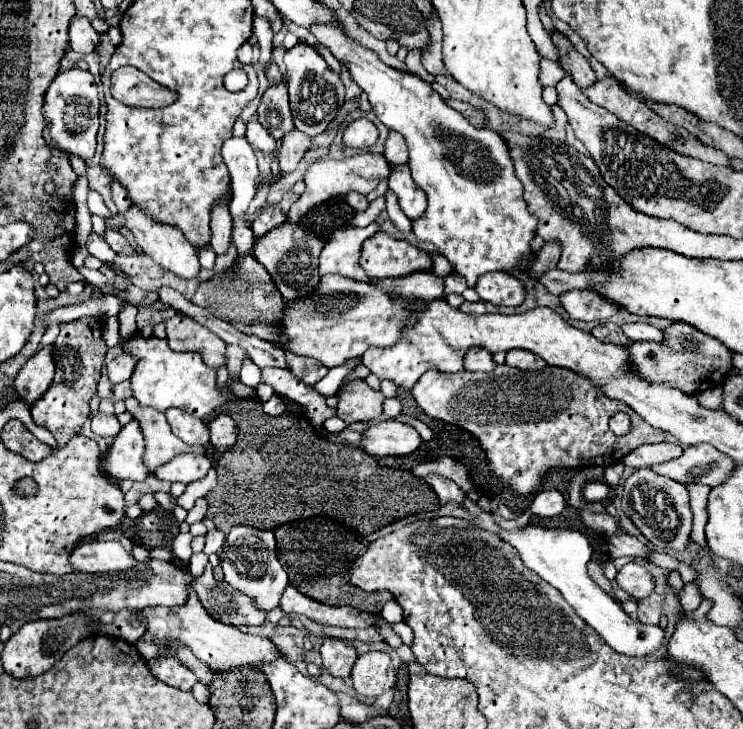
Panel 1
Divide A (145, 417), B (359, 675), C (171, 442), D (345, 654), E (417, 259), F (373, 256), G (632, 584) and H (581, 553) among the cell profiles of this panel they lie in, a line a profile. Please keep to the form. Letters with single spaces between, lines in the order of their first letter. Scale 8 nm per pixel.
A C
B
D
E F
G
H

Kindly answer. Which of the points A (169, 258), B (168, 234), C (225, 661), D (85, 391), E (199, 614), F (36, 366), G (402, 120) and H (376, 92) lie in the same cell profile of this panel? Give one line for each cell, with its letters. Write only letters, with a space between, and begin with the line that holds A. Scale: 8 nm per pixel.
A B
C E
D
F
G H

